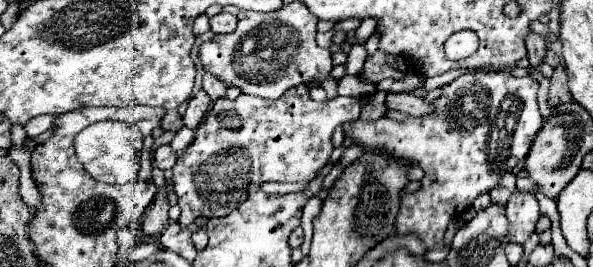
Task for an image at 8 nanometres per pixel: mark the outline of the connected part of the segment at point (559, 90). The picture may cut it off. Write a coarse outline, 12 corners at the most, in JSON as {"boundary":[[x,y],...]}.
{"boundary":[[562,66],[550,78],[550,104],[574,102]]}

